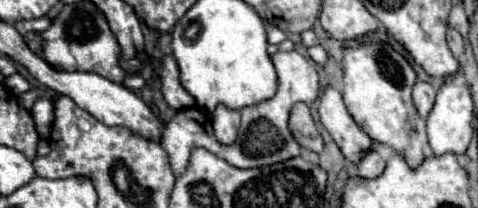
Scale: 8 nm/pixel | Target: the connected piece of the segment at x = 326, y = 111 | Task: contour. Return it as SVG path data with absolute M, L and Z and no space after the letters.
M326 86L320 96L320 122L330 132L334 142L340 146L344 158L350 162L358 162L362 158L362 152L372 144L370 136L350 118L350 112L346 110L342 102L342 94L334 86Z

